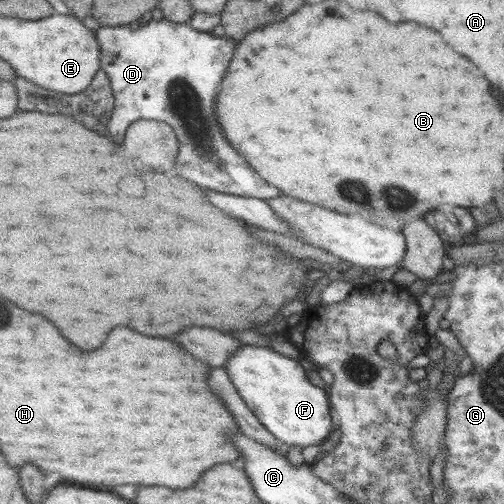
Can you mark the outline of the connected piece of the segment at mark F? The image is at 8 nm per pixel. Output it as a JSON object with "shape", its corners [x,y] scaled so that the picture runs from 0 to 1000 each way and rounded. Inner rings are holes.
{"shape":[[[478,683],[482,687],[458,700],[442,730],[490,810],[562,889],[637,881],[657,859],[663,833],[645,770],[613,760],[589,716],[534,694],[522,683]]]}

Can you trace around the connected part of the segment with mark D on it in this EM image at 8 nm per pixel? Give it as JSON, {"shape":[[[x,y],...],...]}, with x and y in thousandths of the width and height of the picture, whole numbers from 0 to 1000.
{"shape":[[[319,38],[278,48],[274,42],[268,42],[248,52],[198,52],[188,60],[188,77],[196,83],[194,97],[200,99],[200,105],[196,105],[196,137],[212,149],[212,157],[216,157],[218,163],[218,177],[226,190],[226,212],[216,228],[220,230],[220,234],[216,234],[216,246],[228,246],[228,266],[232,266],[232,270],[220,270],[224,278],[232,278],[232,274],[240,278],[248,254],[252,254],[260,242],[268,242],[268,238],[296,236],[327,242],[327,246],[333,246],[341,254],[353,286],[351,310],[347,312],[351,349],[359,349],[359,353],[367,353],[367,357],[375,357],[375,361],[383,361],[383,365],[391,365],[391,369],[399,369],[399,373],[415,373],[415,377],[456,387],[512,393],[518,397],[554,389],[554,381],[550,381],[542,369],[530,369],[530,365],[510,349],[510,343],[500,333],[494,333],[488,321],[482,321],[482,312],[472,302],[466,302],[466,298],[458,294],[458,288],[446,280],[446,272],[438,266],[438,256],[431,250],[431,242],[427,242],[425,222],[419,218],[419,214],[423,214],[423,202],[427,202],[423,190],[427,190],[427,179],[431,179],[433,173],[431,167],[435,167],[437,157],[442,155],[442,147],[446,147],[446,139],[450,139],[452,123],[458,119],[464,101],[466,85],[456,75],[395,63],[393,60],[379,58],[379,52],[373,52],[371,46],[347,46]]]}

